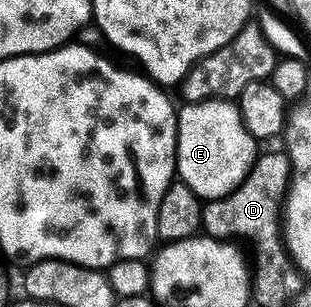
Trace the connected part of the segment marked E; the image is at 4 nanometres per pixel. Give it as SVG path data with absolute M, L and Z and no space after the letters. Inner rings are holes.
M208 98L205 102L190 102L179 107L176 116L176 172L179 181L187 184L202 200L226 196L252 171L258 157L257 139L250 136L242 124L240 107L227 98Z

